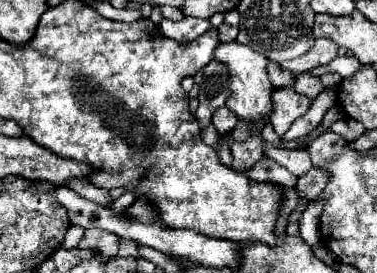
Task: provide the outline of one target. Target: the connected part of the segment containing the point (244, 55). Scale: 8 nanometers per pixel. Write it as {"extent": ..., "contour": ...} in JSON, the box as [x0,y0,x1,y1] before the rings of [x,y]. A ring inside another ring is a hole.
{"extent":[215,41,273,121],"contour":[[[231,41],[231,43],[219,43],[215,49],[215,59],[219,63],[223,63],[229,69],[229,99],[225,103],[227,109],[231,109],[239,119],[247,119],[247,121],[257,121],[259,117],[269,117],[271,113],[271,93],[273,93],[273,85],[267,77],[267,57],[263,57],[263,53],[251,49],[249,45],[241,45],[239,41]]]}

